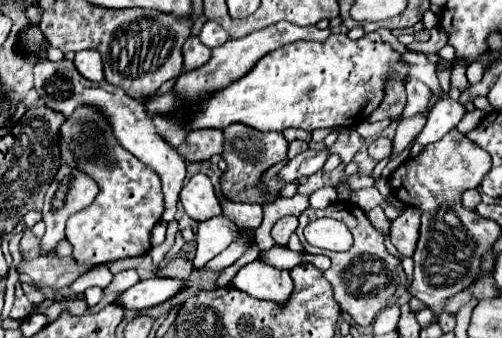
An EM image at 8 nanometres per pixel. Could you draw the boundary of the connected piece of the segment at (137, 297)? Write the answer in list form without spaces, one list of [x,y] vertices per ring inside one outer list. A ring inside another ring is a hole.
[[[154,277],[154,279],[138,281],[130,289],[122,291],[120,297],[116,299],[116,303],[120,303],[124,309],[136,309],[136,311],[140,311],[140,309],[158,305],[158,303],[170,299],[182,287],[184,287],[184,281]]]

